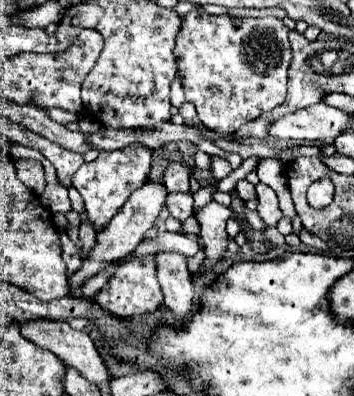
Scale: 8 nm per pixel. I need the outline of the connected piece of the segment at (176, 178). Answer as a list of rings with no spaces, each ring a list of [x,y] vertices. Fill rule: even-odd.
[[[171,162],[163,172],[163,184],[167,192],[189,192],[189,166]]]

